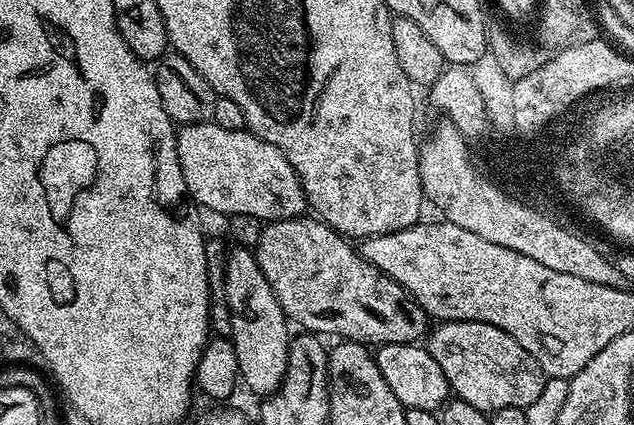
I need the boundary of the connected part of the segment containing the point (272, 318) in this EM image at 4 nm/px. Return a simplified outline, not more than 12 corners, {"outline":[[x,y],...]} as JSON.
{"outline":[[250,248],[222,265],[231,344],[259,398],[283,384],[289,321]]}

